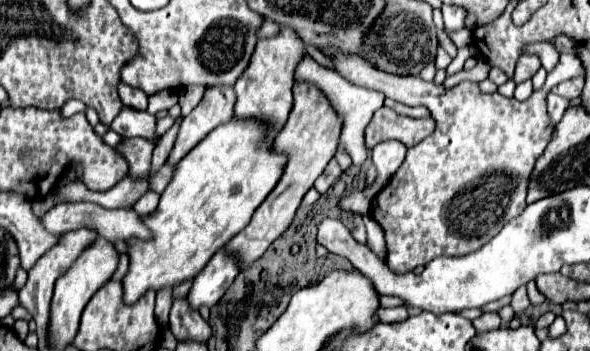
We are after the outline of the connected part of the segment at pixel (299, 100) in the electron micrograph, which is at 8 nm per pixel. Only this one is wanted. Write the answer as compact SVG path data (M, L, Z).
M297 82L293 86L293 96L295 96L295 104L289 114L289 120L273 142L273 148L279 154L287 156L283 174L281 174L277 186L269 192L269 196L255 210L251 222L235 238L231 238L229 244L225 246L225 250L231 256L237 256L243 270L249 268L255 260L259 260L263 256L263 252L271 246L271 242L289 228L305 192L313 186L313 182L317 180L317 176L323 172L325 164L333 158L333 154L337 150L341 118L337 114L333 114L333 108L327 102L327 98L313 84L305 84L305 82Z

